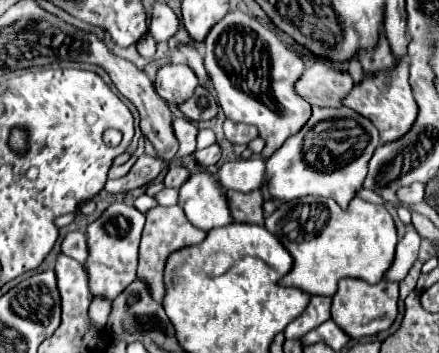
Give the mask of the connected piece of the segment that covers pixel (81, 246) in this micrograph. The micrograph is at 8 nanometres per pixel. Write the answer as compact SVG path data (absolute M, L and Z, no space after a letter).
M72 231L64 237L62 241L62 253L84 263L88 259L88 243L86 243L86 235L80 231Z

